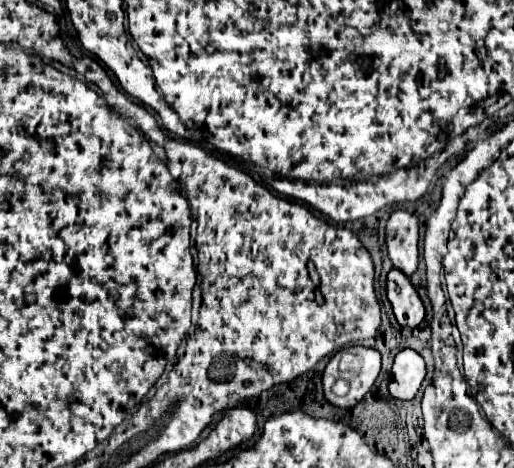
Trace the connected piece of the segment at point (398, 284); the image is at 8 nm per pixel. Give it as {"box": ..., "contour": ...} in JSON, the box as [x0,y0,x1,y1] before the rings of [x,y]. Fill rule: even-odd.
{"box":[387,268,425,328],"contour":[[[393,268],[387,274],[387,298],[393,306],[397,322],[401,326],[415,328],[421,324],[421,320],[425,316],[423,302],[417,294],[415,286],[411,284],[411,280],[397,268]]]}

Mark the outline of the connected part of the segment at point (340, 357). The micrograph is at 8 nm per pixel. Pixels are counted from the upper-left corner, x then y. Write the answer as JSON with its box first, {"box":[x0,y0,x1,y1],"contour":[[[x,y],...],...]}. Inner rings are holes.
{"box":[323,346,381,410],"contour":[[[349,346],[339,350],[327,364],[323,372],[323,390],[329,404],[349,410],[359,404],[365,394],[371,390],[375,378],[381,370],[381,354],[373,348],[365,346]],[[343,378],[349,384],[349,392],[345,396],[335,396],[331,392],[333,384]]]}

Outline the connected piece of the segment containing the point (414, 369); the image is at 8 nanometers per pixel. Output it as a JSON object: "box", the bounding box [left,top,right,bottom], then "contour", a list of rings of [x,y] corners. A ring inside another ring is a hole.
{"box":[389,348,425,400],"contour":[[[405,348],[395,356],[389,392],[397,400],[413,400],[423,378],[425,378],[423,358],[415,350]]]}

